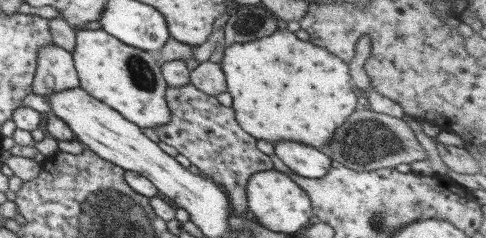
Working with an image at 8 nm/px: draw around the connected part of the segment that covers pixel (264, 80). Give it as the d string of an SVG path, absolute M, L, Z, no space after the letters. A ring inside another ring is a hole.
M284 28L273 32L272 35L260 37L260 39L245 41L242 43L231 43L227 46L224 45L220 66L223 71L223 76L225 77L227 92L232 98L231 109L234 111L235 120L238 122L238 125L248 133L248 135L251 135L256 140L265 139L266 141L271 142L284 140L297 141L323 151L323 148L331 138L333 131L337 127L340 127L340 125L342 125L356 110L357 92L351 83L350 75L348 74L348 63L342 61L339 57L333 56L327 49L314 45L313 42L302 41L300 38L298 39L294 34L292 34L292 32L289 32Z

